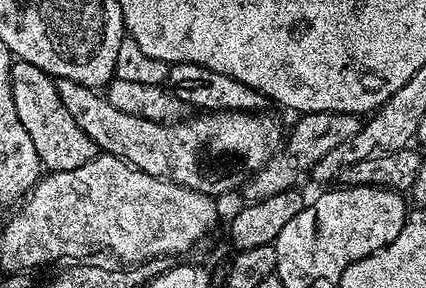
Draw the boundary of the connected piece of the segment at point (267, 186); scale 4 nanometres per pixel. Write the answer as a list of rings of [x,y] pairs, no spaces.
[[[309,112],[298,117],[295,129],[291,132],[291,137],[286,137],[281,150],[276,151],[271,157],[271,161],[264,168],[257,169],[254,174],[248,176],[243,182],[241,195],[244,201],[264,200],[273,198],[273,194],[292,191],[295,184],[302,176],[306,177],[329,150],[335,149],[340,142],[353,138],[357,130],[361,130],[363,120],[353,112]]]

